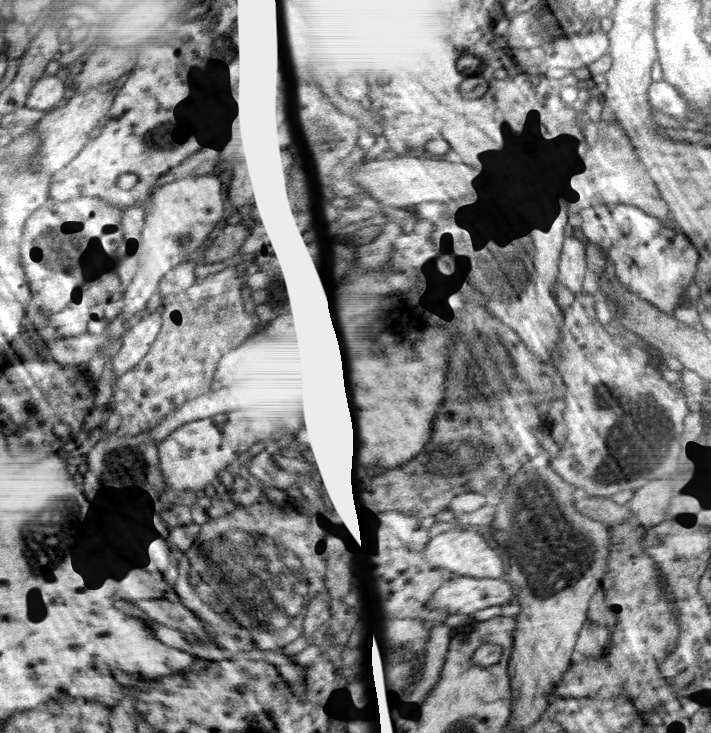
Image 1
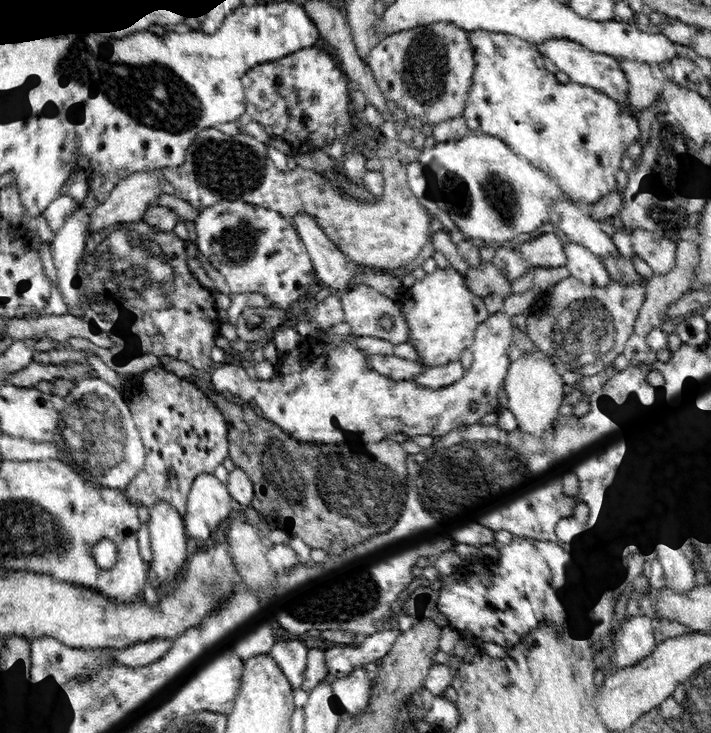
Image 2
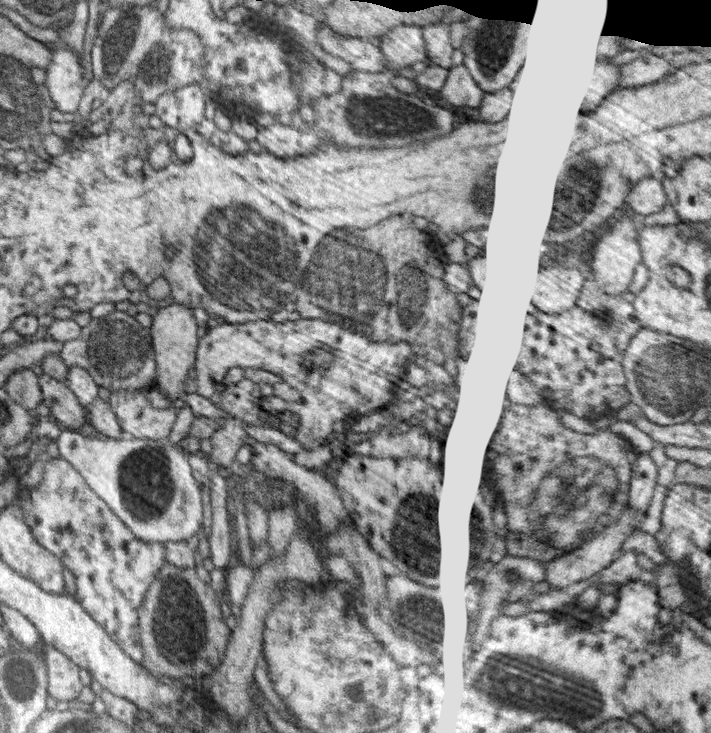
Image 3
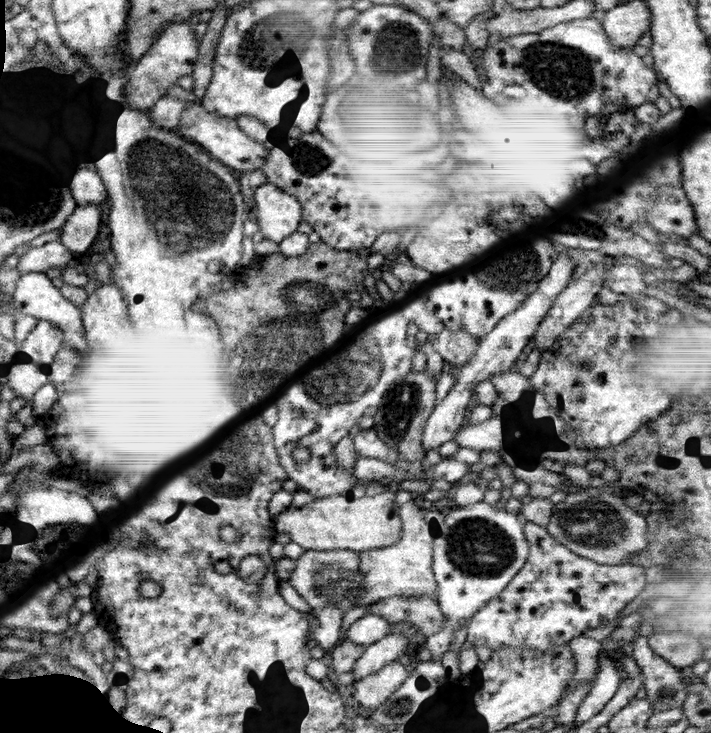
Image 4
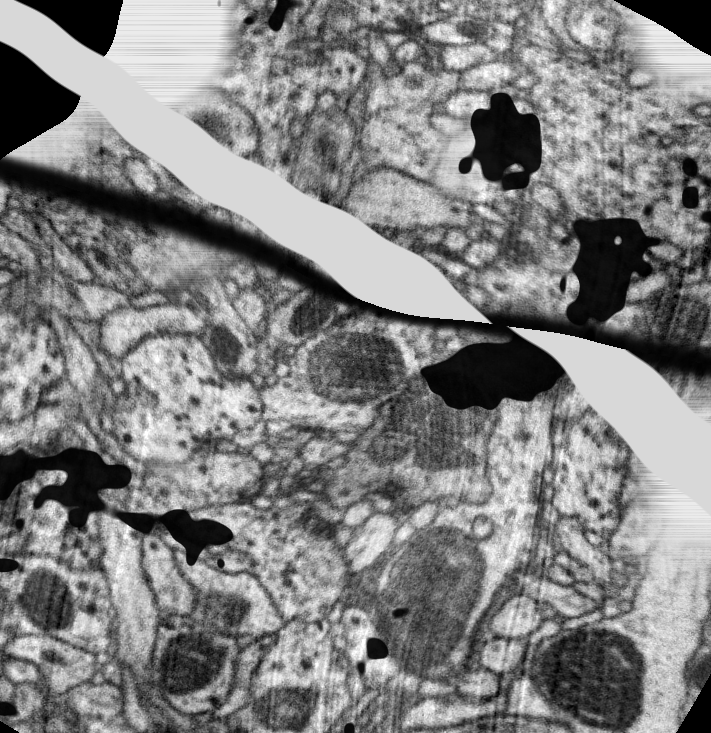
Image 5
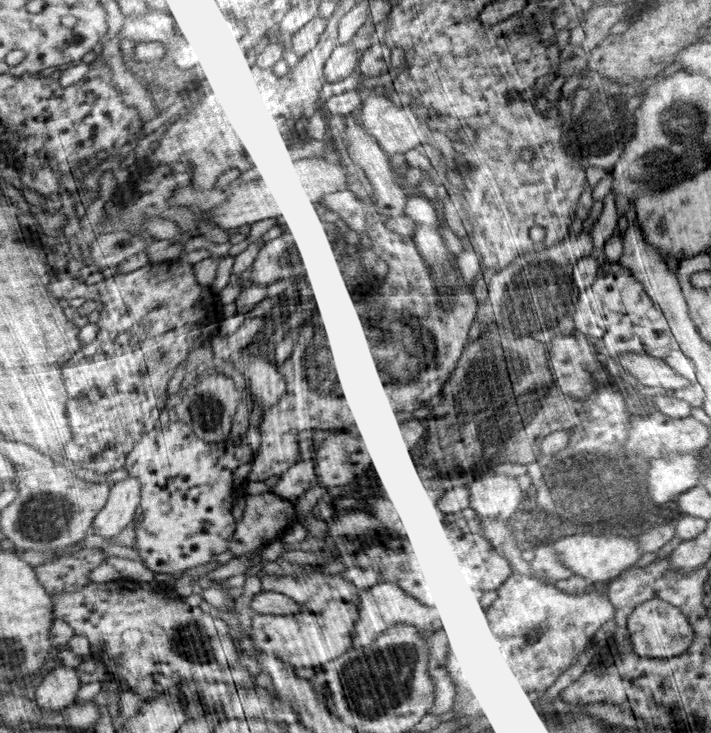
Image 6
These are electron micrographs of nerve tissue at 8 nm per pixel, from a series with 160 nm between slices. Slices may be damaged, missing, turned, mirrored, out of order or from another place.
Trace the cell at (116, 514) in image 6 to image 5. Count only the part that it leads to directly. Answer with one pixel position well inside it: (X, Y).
(116, 336)

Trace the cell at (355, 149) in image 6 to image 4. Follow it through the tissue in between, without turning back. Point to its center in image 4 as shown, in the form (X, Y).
(328, 632)

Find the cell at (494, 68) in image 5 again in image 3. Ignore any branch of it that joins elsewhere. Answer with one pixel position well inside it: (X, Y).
(70, 413)

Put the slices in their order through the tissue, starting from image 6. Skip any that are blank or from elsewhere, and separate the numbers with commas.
6, 5, 4, 3, 2, 1

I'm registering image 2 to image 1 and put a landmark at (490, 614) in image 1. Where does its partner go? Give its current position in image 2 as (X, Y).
(138, 542)

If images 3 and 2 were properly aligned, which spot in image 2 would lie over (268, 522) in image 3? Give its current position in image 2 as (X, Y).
(374, 205)

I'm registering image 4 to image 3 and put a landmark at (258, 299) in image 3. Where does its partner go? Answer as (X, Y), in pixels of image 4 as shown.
(252, 430)

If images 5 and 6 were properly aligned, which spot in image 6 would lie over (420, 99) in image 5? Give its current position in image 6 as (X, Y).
(293, 102)

